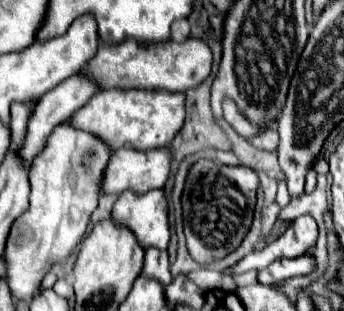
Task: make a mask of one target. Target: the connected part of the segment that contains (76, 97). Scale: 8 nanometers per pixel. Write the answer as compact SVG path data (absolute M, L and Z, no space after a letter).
M73 76L69 80L63 80L57 88L45 92L45 96L41 96L41 100L37 102L33 114L31 114L31 120L29 120L29 126L27 126L27 140L25 140L25 148L21 148L21 158L25 160L25 164L31 164L33 156L37 156L37 152L41 152L41 148L45 146L45 140L49 136L49 132L65 122L73 112L77 112L79 108L83 108L89 98L97 92L97 84L93 84L93 80L89 80L87 76Z

